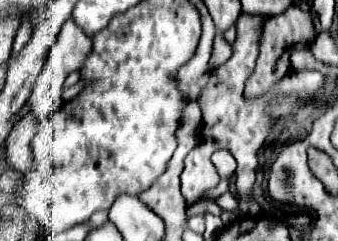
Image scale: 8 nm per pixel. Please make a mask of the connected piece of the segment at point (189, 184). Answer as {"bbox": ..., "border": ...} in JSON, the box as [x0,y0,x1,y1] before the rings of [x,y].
{"bbox":[180,154,220,205],"border":[[[188,154],[184,160],[184,169],[180,175],[181,193],[188,205],[198,201],[200,193],[218,185],[220,177],[212,161],[199,160],[197,155]]]}

